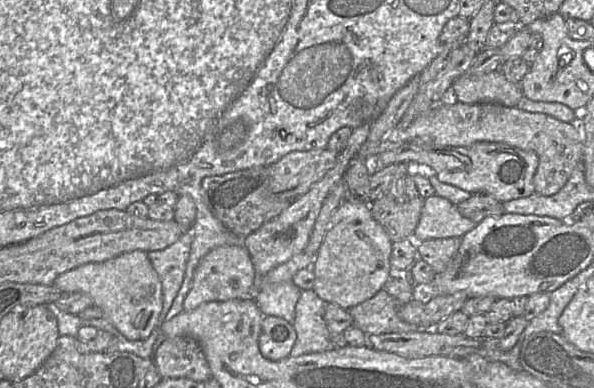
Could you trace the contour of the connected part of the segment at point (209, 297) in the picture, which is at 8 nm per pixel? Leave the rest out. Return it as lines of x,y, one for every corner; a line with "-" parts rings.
223,245
211,250
196,269
193,284
183,301
183,311
192,312
204,303
231,299
253,299
256,271
244,245

